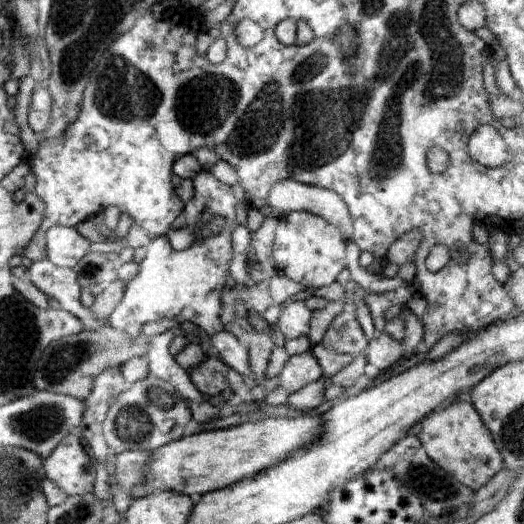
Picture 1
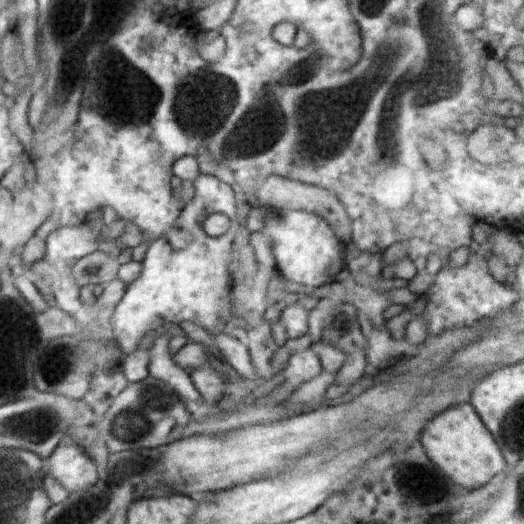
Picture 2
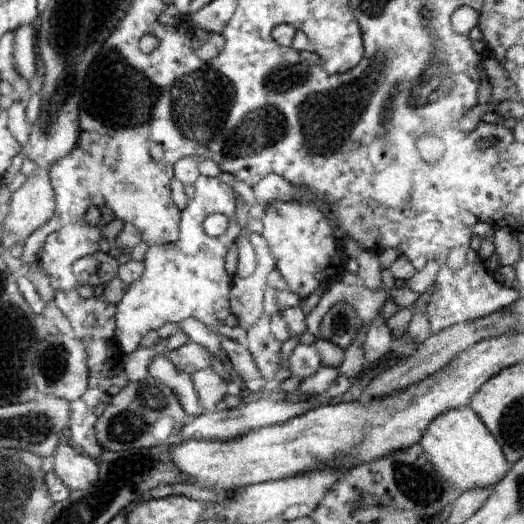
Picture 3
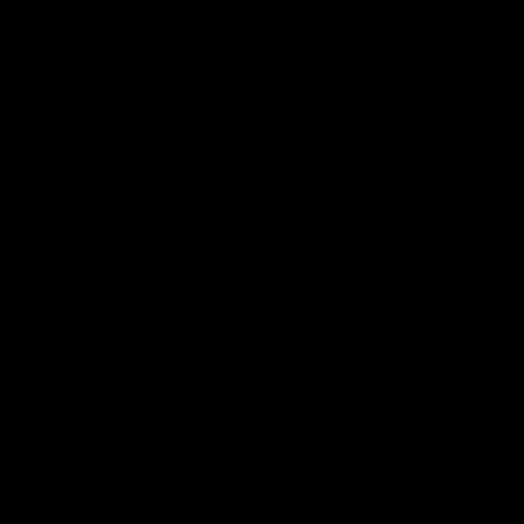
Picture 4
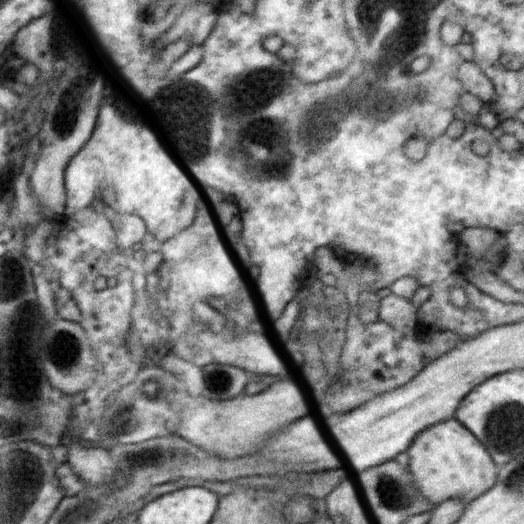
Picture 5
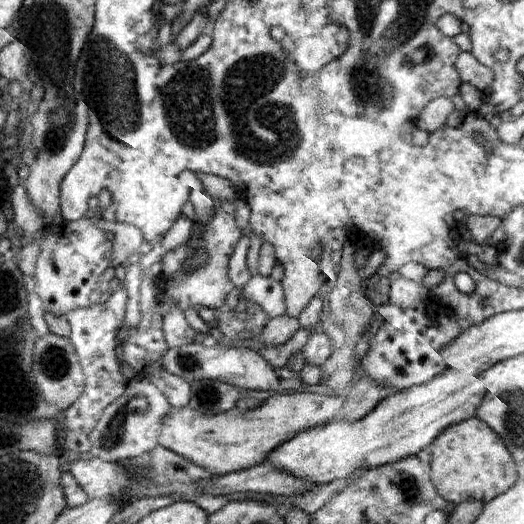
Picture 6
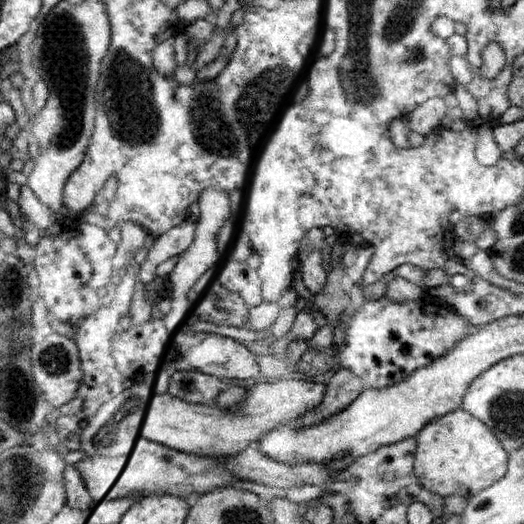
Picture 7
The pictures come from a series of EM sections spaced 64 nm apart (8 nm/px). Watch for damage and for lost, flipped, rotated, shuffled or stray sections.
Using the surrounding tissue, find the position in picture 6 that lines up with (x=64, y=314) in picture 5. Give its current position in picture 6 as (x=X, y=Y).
(x=55, y=329)

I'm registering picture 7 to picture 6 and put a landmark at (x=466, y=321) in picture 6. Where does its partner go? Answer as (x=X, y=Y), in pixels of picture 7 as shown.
(x=465, y=324)

